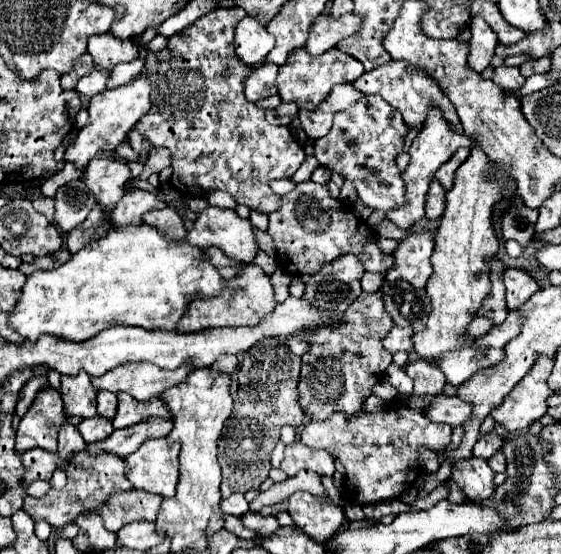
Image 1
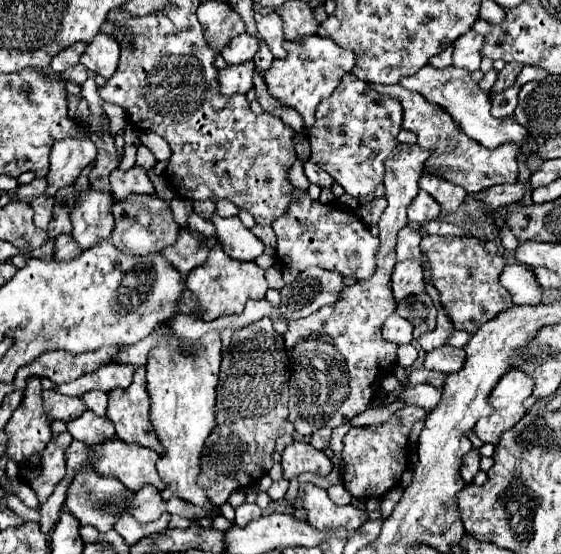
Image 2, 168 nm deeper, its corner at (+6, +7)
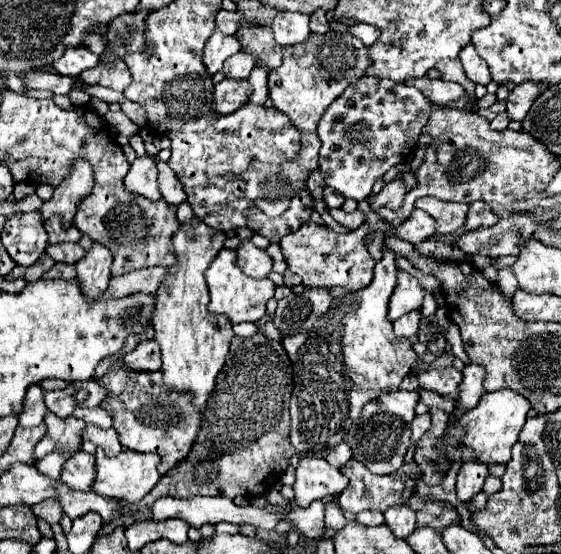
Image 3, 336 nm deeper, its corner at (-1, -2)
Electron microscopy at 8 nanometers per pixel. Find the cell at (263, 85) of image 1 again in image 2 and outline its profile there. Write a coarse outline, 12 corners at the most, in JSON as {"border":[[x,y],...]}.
{"border":[[253,62],[227,66],[217,74],[225,96],[253,88]]}

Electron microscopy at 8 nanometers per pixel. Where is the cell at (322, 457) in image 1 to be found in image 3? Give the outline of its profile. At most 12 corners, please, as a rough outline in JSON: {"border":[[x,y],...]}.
{"border":[[302,457],[296,503],[340,495],[346,479],[324,457]]}

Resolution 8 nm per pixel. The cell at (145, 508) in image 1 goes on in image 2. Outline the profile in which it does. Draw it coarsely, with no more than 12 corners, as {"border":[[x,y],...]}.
{"border":[[93,468],[73,478],[67,510],[99,532],[119,516],[103,506],[113,496],[129,496],[115,478]]}

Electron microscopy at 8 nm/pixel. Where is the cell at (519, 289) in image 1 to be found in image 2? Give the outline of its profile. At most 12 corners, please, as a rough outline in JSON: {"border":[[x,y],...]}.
{"border":[[505,266],[501,286],[519,306],[543,302],[533,270]]}

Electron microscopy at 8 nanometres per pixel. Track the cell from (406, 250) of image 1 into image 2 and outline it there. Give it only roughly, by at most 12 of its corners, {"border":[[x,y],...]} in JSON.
{"border":[[417,260],[397,262],[393,296],[397,302],[421,294],[423,268]]}

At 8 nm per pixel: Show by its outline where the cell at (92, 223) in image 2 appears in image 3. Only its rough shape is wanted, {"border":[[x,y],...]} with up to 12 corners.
{"border":[[92,243],[76,263],[88,295],[100,295],[110,281],[112,251]]}

